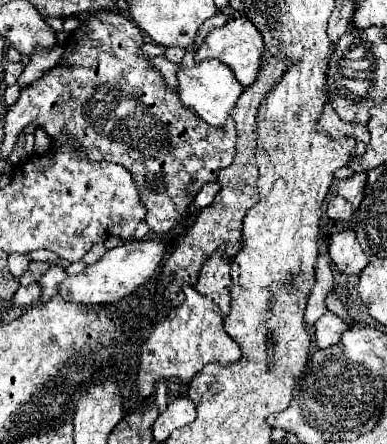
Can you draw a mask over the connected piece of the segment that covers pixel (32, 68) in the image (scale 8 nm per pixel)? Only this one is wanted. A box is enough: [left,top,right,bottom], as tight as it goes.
[17,46,63,88]

